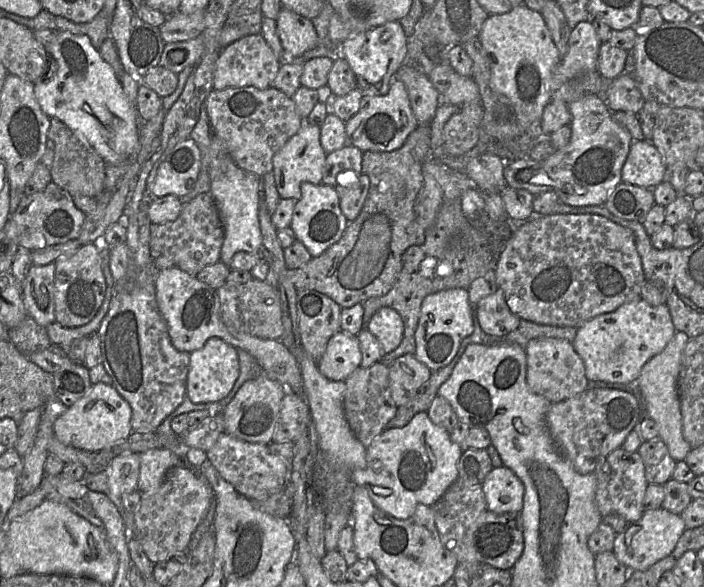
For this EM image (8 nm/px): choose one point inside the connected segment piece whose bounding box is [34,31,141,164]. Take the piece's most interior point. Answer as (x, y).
(85, 94)

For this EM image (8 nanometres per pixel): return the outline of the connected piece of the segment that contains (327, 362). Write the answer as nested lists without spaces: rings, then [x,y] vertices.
[[[339,331],[329,340],[317,368],[328,380],[345,381],[360,367],[361,359],[357,335]]]

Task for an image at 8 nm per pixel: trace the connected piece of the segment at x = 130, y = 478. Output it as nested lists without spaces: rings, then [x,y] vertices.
[[[122,452],[115,456],[104,469],[108,474],[108,498],[121,513],[124,510],[121,496],[137,491],[140,472],[140,453]]]

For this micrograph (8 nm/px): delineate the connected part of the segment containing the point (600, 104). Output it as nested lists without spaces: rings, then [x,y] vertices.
[[[585,94],[568,104],[571,114],[571,138],[562,149],[547,159],[536,161],[518,158],[506,162],[504,178],[507,185],[529,191],[532,195],[554,192],[566,205],[604,205],[611,191],[622,182],[622,168],[633,141],[627,129],[614,118],[604,98]]]

